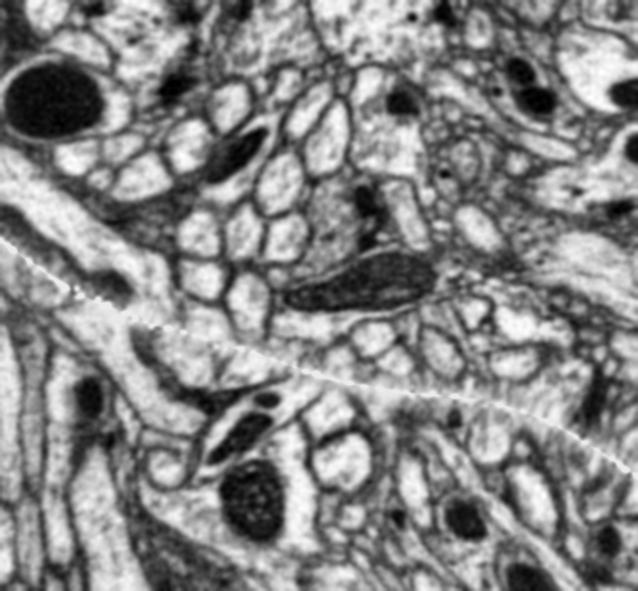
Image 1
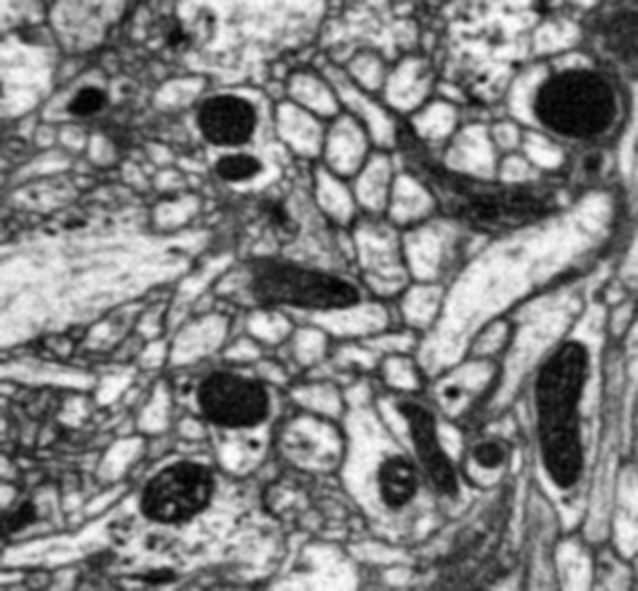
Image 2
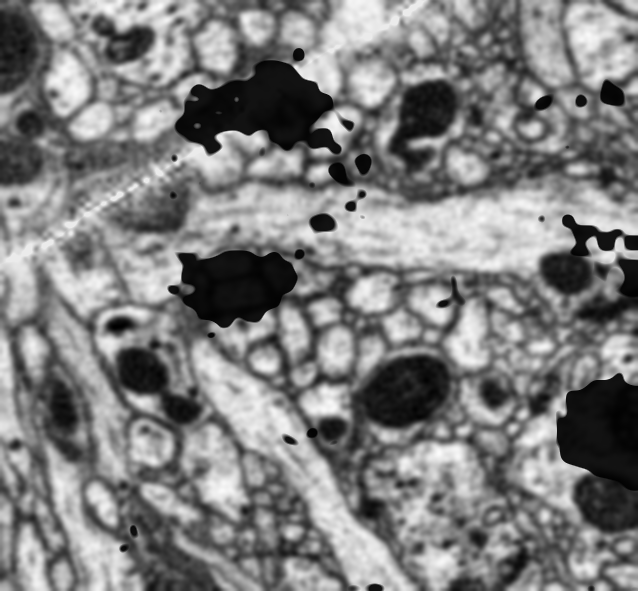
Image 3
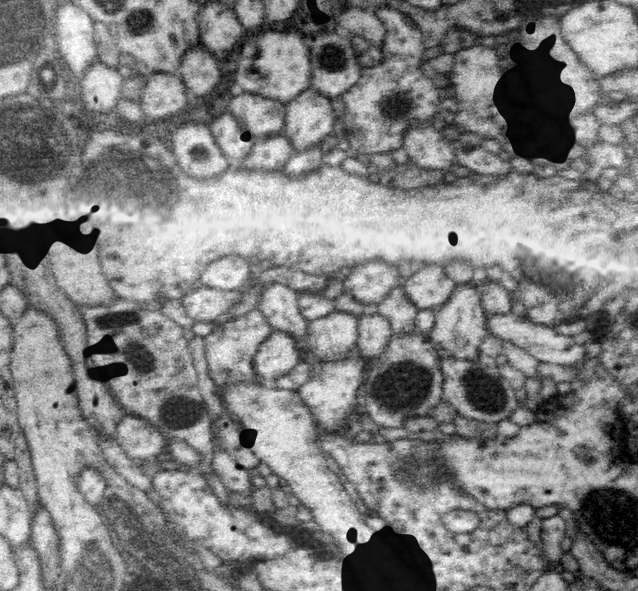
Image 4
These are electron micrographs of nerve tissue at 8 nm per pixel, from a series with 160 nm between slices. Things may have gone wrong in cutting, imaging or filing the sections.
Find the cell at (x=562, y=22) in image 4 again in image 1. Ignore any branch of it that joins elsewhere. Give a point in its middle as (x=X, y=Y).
(x=604, y=74)

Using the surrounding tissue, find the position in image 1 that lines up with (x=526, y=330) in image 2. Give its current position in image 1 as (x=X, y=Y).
(x=121, y=332)

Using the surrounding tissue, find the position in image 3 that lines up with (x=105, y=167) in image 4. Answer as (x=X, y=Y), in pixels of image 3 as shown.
(x=97, y=176)

